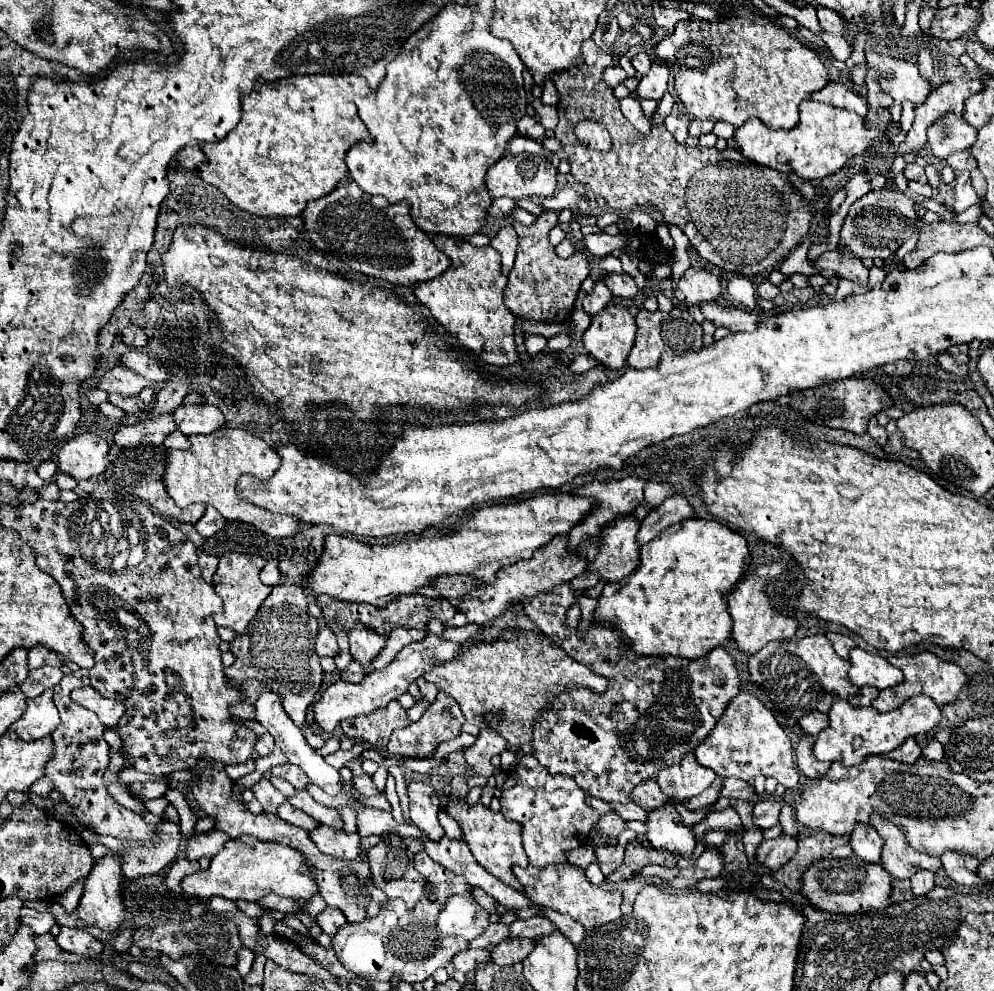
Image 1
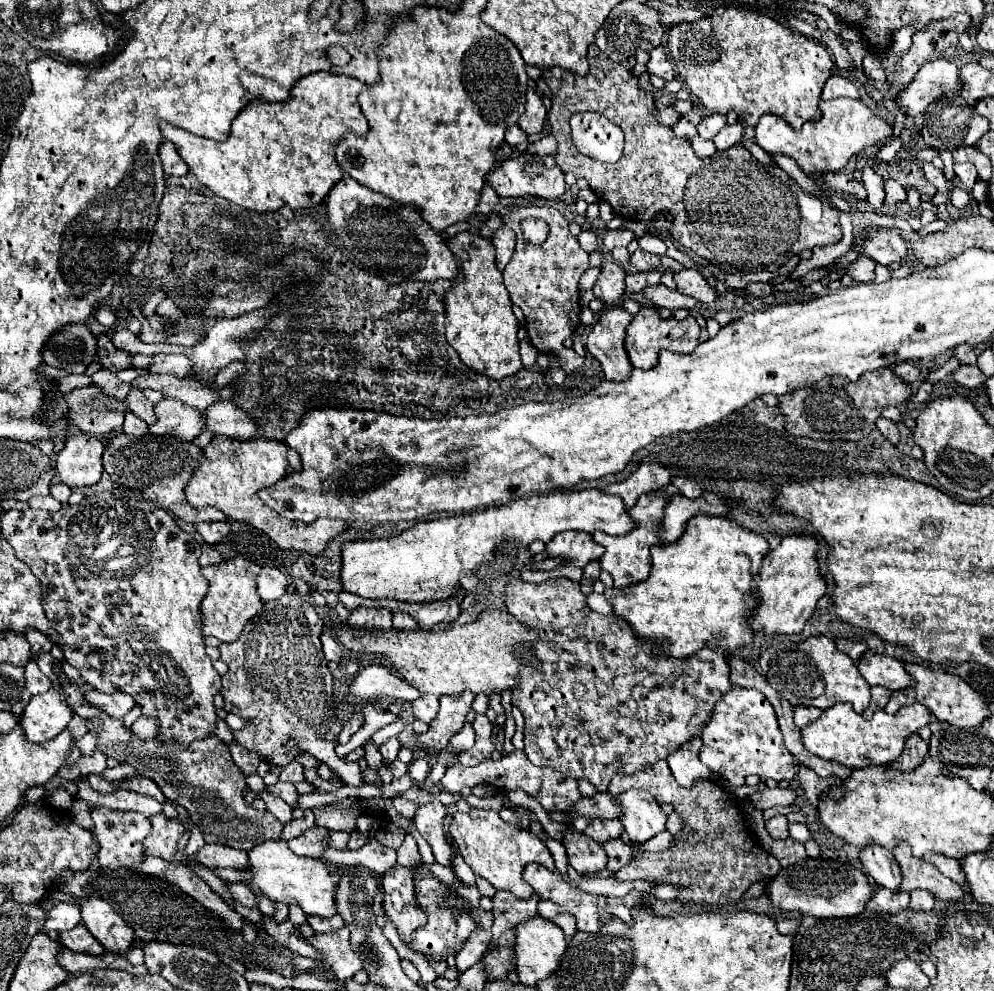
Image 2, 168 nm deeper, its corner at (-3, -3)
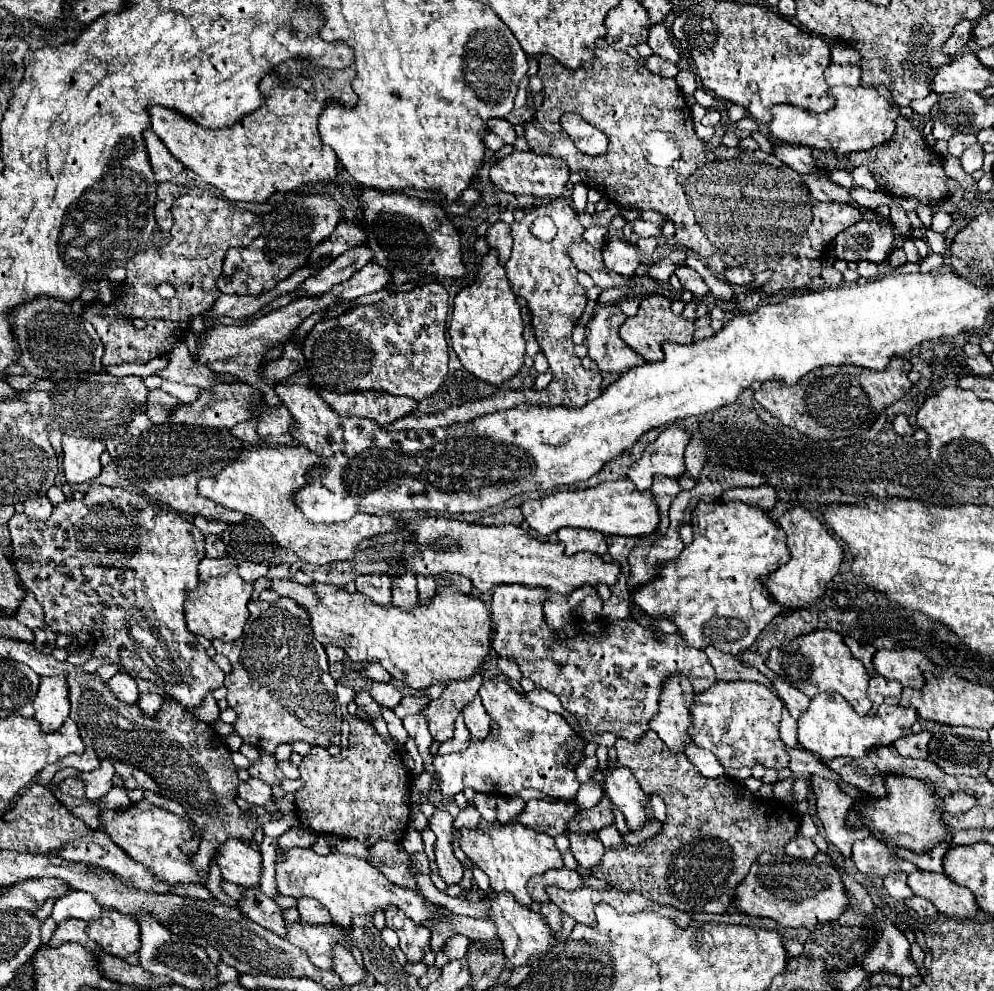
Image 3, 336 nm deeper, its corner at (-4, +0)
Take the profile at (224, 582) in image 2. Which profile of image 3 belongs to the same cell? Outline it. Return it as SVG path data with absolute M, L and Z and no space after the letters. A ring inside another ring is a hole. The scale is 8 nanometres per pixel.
M210 559L200 561L200 583L194 591L188 593L188 601L184 605L186 625L194 635L202 635L206 639L234 641L242 635L242 627L248 621L248 599L252 595L252 583L244 581L234 565L216 565Z

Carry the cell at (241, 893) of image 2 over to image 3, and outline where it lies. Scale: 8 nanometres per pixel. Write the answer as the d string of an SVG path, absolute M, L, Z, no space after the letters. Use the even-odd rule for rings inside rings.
M144 799L136 805L130 805L126 811L104 811L100 815L100 825L106 829L106 833L118 847L122 847L128 855L132 855L148 869L152 869L160 879L172 885L174 883L206 885L208 873L200 875L192 865L192 855L186 855L180 849L182 843L188 843L194 837L194 833L188 829L188 823L182 817L162 807L156 807Z

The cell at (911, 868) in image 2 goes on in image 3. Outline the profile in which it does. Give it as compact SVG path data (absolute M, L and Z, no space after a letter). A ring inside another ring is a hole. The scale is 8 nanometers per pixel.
M916 869L908 875L908 885L914 891L914 895L930 899L934 907L948 917L964 919L974 917L978 911L970 889L950 881L950 877L942 873L926 873L922 869Z

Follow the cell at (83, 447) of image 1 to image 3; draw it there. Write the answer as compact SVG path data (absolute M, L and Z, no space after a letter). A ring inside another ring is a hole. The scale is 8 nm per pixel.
M64 435L62 447L64 447L64 471L68 483L84 483L98 477L102 469L100 455L106 451L102 441Z

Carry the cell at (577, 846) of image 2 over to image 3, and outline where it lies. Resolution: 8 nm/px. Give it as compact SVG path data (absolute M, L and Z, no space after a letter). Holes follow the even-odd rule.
M568 833L568 839L570 839L570 851L576 857L580 867L592 869L594 865L598 865L598 861L602 861L602 855L606 849L598 837L590 837L582 833Z

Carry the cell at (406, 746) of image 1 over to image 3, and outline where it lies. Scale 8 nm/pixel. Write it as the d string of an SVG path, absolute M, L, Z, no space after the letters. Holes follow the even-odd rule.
M480 669L476 675L472 675L466 681L448 683L440 699L428 703L424 711L426 711L428 727L430 727L434 741L444 743L454 737L456 717L478 693L478 687L482 685L482 675L484 675L484 669Z

